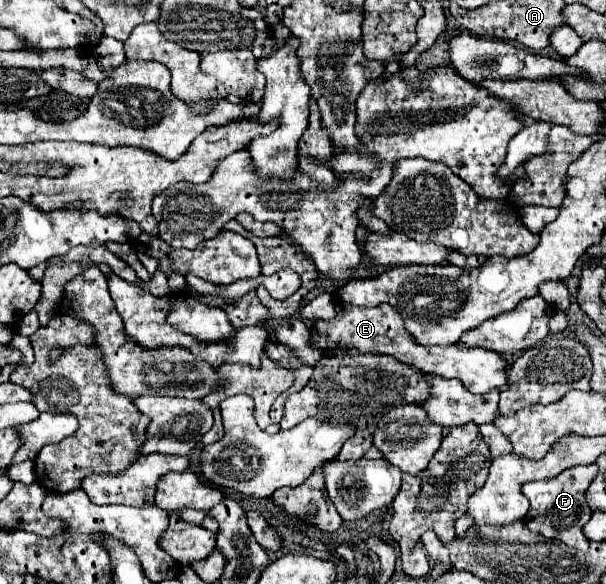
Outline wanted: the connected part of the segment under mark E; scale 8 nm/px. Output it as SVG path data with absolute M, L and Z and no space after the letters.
M337 303L335 311L337 311L335 319L317 321L313 325L311 341L317 349L345 347L345 349L355 349L361 353L389 355L423 373L431 373L443 379L459 379L473 393L487 393L491 389L503 391L507 387L507 375L505 375L507 361L501 359L499 353L483 349L483 347L463 347L463 345L425 347L425 345L419 345L415 337L405 329L399 313L387 303L371 307L371 309L355 307L349 303Z

